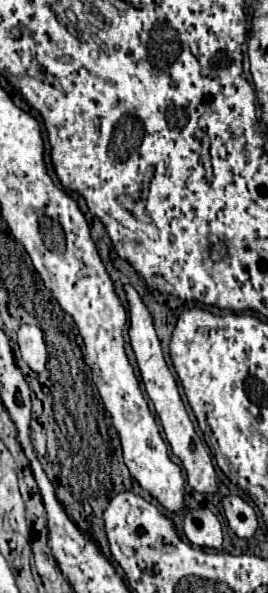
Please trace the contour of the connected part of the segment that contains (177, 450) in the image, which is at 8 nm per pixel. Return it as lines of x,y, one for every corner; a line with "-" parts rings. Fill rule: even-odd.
126,285
126,295
128,295
128,303
130,303
130,343
132,343
132,349
134,349
134,355
136,355
136,361
138,361
138,367
140,367
140,375
144,379
144,385
146,385
146,393
148,397
152,399
154,407
156,407
156,413
162,421
162,427
164,427
164,435
170,443
170,449
176,457
180,457
186,473
188,473
188,483
197,492
200,493
214,493
217,486
217,476
215,468
210,457
208,449
204,449
204,441
198,437
198,433
194,431
194,425
188,417
188,411
180,399
180,393
178,393
178,387
176,387
176,381
162,357
162,347
160,347
160,341
154,333
154,325
152,325
152,317
148,313
148,309
144,307
144,303
140,301
136,289
132,285

